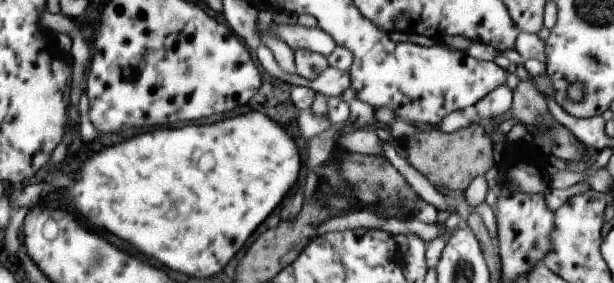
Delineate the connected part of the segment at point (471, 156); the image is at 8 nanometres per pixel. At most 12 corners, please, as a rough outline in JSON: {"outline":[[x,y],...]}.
{"outline":[[478,123],[400,141],[435,188],[463,192],[494,164]]}

